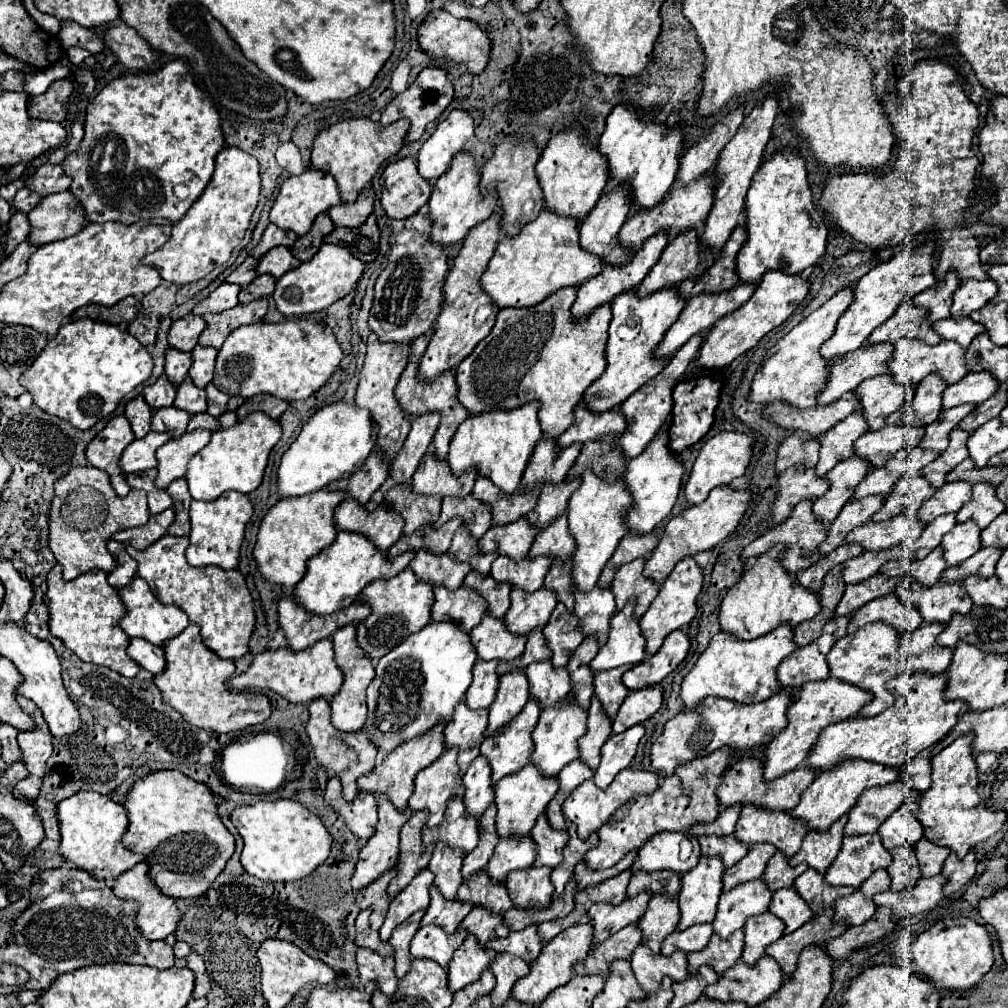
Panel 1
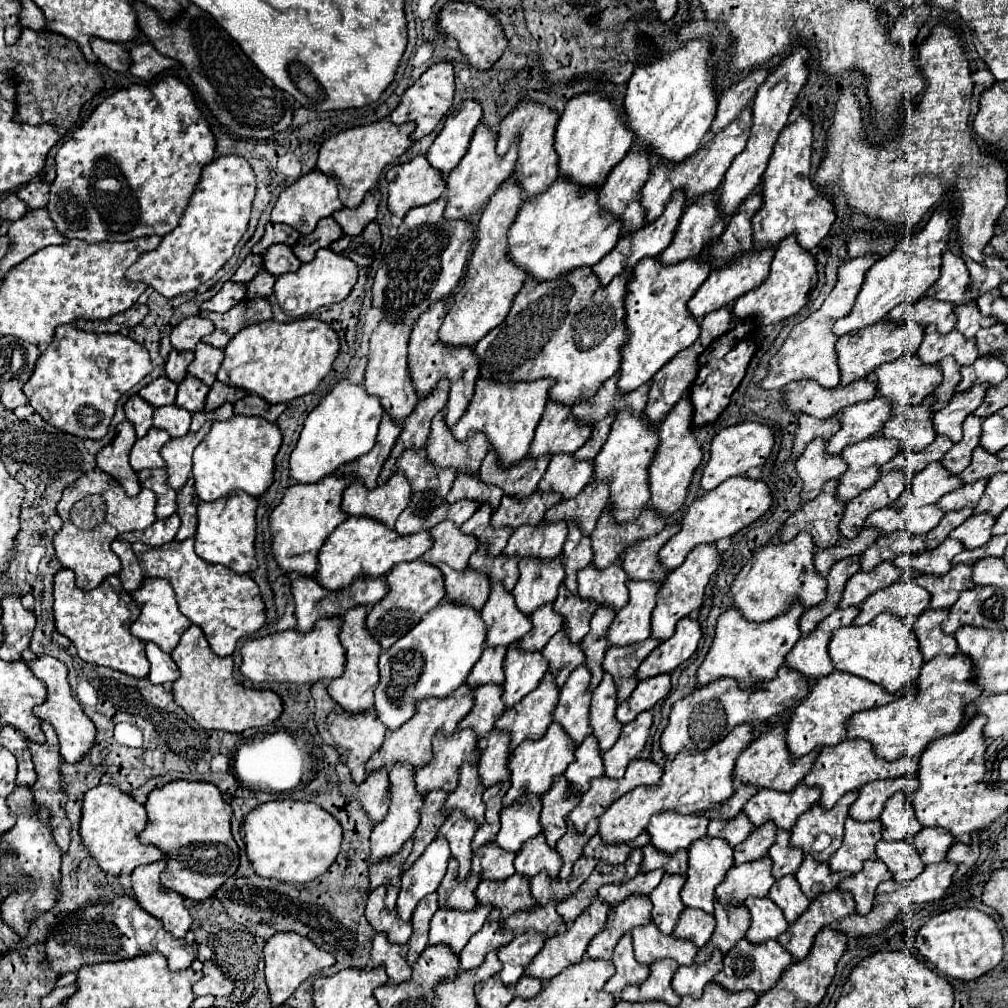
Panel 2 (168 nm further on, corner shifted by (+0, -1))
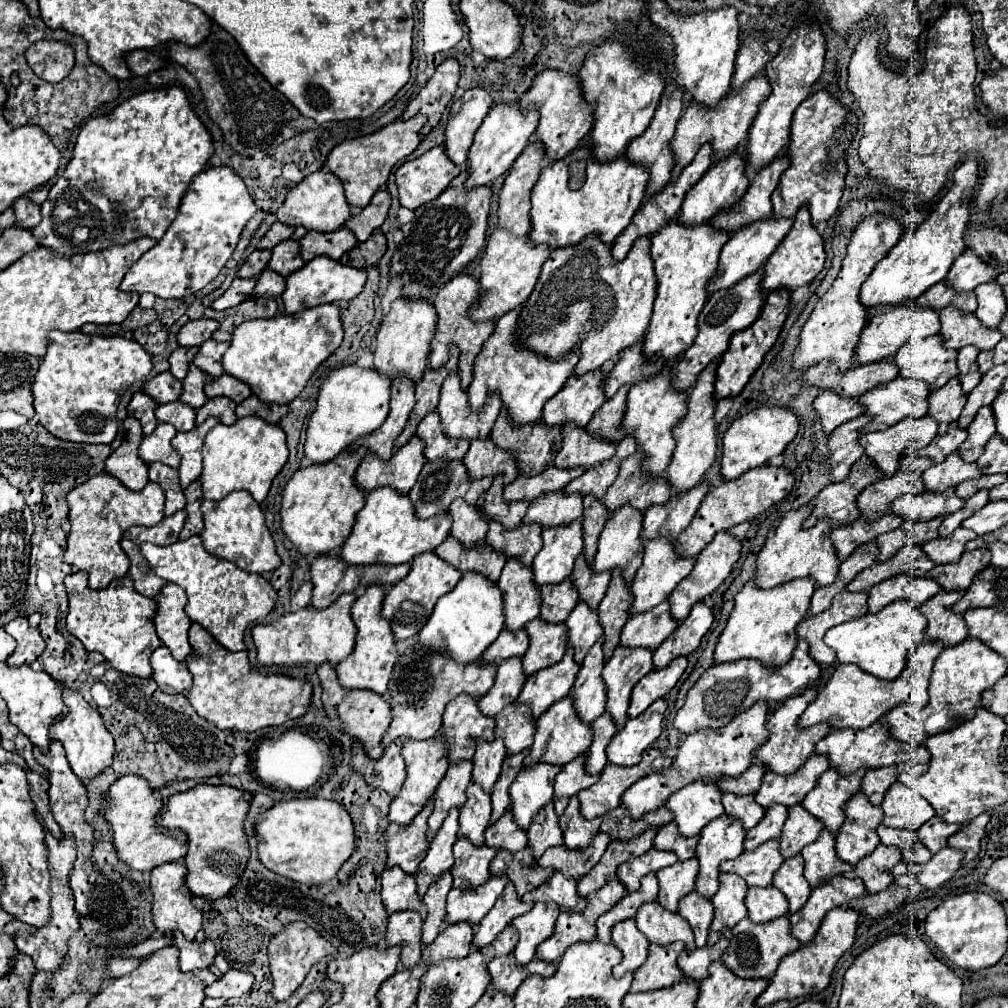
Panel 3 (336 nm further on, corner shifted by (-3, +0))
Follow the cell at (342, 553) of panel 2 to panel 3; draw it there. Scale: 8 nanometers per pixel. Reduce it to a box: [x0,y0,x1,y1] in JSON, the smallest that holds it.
[340,486,452,564]

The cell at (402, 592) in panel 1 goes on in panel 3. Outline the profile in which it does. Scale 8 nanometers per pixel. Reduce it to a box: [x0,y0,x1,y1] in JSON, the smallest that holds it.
[382,552,462,640]

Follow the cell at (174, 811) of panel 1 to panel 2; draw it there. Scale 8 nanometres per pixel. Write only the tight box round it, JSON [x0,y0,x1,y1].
[139,781,239,901]

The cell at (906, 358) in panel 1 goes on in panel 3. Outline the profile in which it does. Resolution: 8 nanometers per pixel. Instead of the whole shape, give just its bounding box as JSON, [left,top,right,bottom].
[940,306,1002,350]

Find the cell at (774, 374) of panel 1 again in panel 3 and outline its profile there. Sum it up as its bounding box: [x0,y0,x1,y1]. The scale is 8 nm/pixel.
[794,214,902,370]

